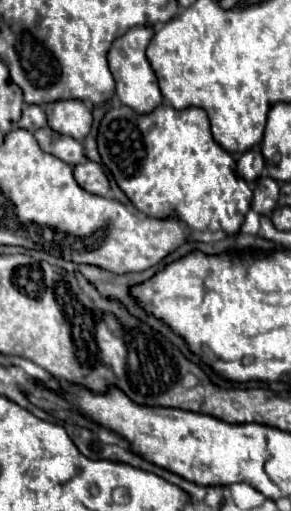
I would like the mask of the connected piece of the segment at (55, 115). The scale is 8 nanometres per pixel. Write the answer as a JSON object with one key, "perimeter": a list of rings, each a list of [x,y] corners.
{"perimeter":[[[60,100],[42,106],[48,114],[48,126],[64,136],[82,142],[92,126],[92,112],[80,100]]]}

